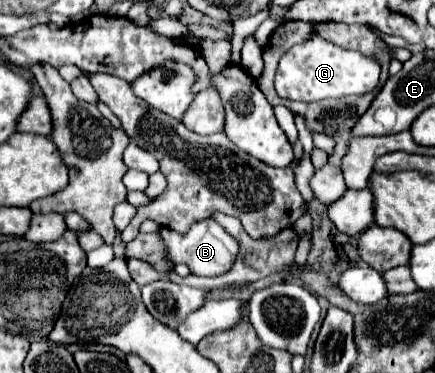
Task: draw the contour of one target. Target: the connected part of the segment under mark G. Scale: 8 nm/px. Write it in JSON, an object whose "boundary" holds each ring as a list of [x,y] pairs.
{"boundary":[[[318,36],[293,46],[276,70],[276,92],[280,98],[316,102],[322,98],[342,98],[348,94],[366,94],[378,86],[380,64],[358,51],[346,50]]]}

